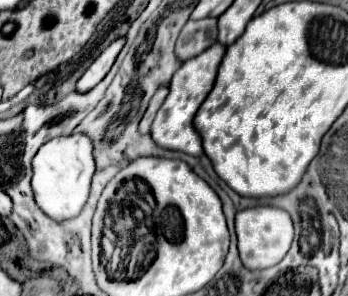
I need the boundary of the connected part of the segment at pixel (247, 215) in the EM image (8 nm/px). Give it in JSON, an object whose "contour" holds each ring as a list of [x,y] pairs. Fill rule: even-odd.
{"contour":[[[249,207],[237,213],[235,229],[239,239],[239,255],[247,269],[267,269],[277,265],[289,251],[293,241],[293,221],[285,209],[279,207]]]}

